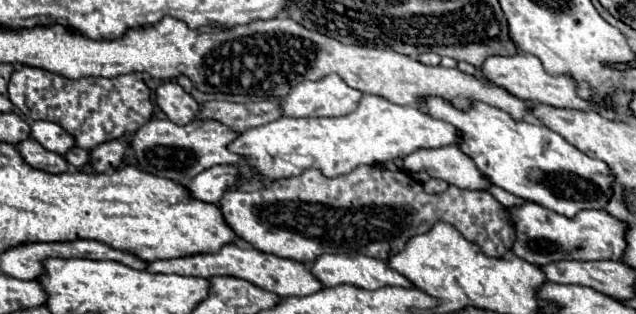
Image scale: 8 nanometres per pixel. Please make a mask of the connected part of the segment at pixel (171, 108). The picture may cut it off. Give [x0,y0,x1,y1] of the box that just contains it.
[156,81,198,125]

